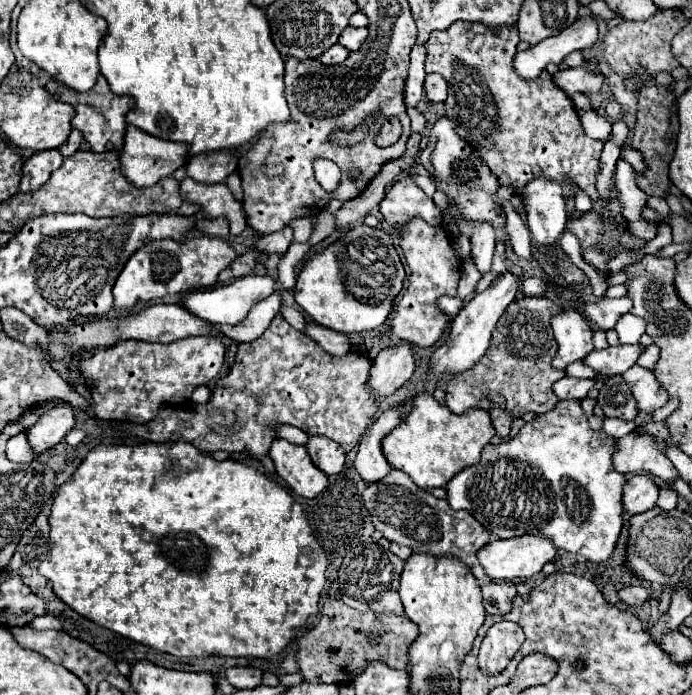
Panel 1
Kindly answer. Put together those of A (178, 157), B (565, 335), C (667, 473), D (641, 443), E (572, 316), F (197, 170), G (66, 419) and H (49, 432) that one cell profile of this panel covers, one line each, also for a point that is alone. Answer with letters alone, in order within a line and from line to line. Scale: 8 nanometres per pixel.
A
B E
C D
F
G H

